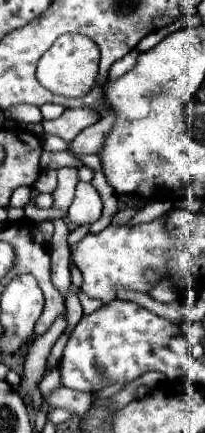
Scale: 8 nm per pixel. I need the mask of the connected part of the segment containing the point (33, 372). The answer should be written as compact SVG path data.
M61 314L51 324L51 328L33 342L33 346L29 348L27 360L25 360L25 382L23 382L21 392L33 392L35 386L41 382L43 370L45 370L45 360L47 360L55 340L63 334L65 328L67 328L67 314Z

